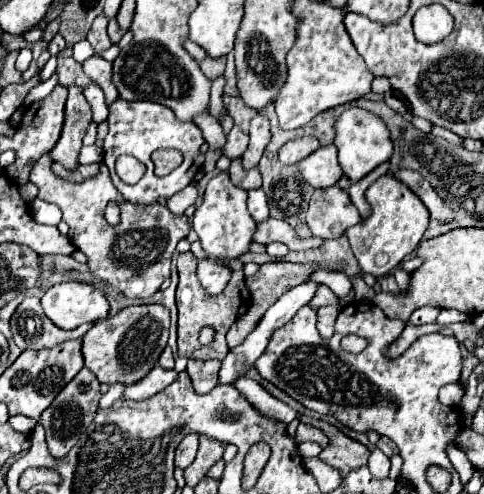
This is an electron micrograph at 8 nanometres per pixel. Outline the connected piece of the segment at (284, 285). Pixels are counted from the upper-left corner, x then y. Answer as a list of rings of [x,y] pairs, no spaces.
[[[267,262],[267,264],[261,264],[261,268],[259,268],[257,274],[247,276],[247,278],[245,278],[245,284],[247,284],[247,288],[249,288],[249,292],[251,292],[251,308],[229,328],[229,332],[227,332],[227,344],[229,344],[229,348],[235,348],[235,346],[243,344],[243,340],[255,330],[255,326],[259,324],[259,320],[261,320],[263,314],[267,312],[267,308],[273,306],[273,304],[279,300],[279,296],[283,296],[289,288],[305,282],[313,270],[315,270],[315,268],[313,268],[311,264]]]

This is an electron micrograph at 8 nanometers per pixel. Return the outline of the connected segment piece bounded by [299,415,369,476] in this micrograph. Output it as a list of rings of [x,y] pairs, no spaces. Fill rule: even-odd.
[[[306,415],[299,416],[299,420],[305,424],[311,424],[311,426],[317,426],[321,432],[327,434],[330,444],[322,450],[318,457],[329,466],[339,468],[343,476],[347,472],[351,472],[351,468],[359,468],[359,466],[367,464],[369,450],[363,444],[347,438],[341,430],[337,430],[335,426],[322,420],[316,420]]]

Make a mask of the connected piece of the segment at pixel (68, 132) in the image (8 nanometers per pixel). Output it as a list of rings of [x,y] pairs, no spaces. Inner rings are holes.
[[[67,86],[69,96],[65,104],[65,126],[59,138],[59,144],[51,150],[55,162],[61,162],[65,168],[77,166],[77,156],[81,150],[81,140],[87,126],[91,124],[91,106],[87,104],[79,86]]]

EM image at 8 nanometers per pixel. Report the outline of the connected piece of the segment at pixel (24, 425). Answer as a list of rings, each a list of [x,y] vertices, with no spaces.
[[[15,415],[9,418],[8,423],[14,430],[28,434],[33,430],[37,421],[23,415]]]

